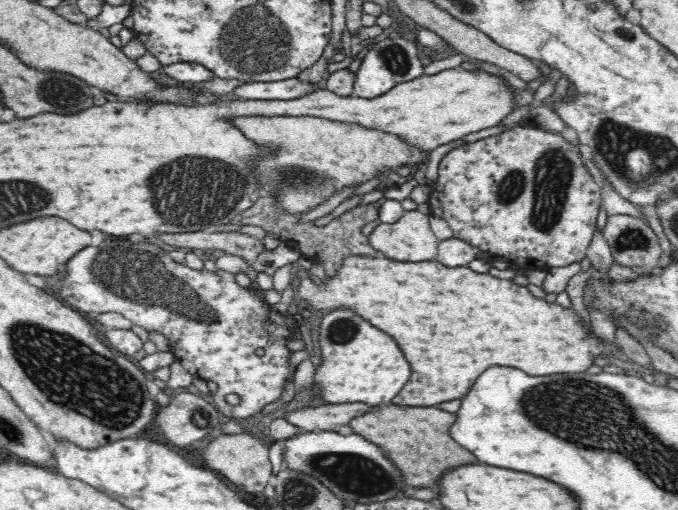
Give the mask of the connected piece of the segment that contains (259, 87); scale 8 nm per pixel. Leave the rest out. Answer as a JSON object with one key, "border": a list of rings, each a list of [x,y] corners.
{"border":[[[297,77],[276,82],[241,83],[232,90],[240,98],[248,100],[292,100],[314,92],[317,87],[300,81]]]}

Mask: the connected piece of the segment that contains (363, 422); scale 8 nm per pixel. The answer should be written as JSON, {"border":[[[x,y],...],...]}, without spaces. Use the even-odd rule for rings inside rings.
{"border":[[[388,406],[376,412],[364,412],[356,420],[352,418],[346,431],[352,430],[354,434],[360,434],[374,443],[388,457],[388,461],[394,462],[400,468],[406,484],[432,488],[436,486],[442,472],[446,472],[448,468],[476,464],[474,456],[448,436],[448,428],[454,424],[454,420],[456,414],[438,408]]]}

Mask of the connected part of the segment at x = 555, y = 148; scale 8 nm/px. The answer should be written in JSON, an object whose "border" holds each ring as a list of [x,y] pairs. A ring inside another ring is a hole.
{"border":[[[516,124],[510,128],[501,130],[496,135],[491,135],[475,142],[466,142],[448,151],[438,164],[438,179],[431,184],[432,192],[429,196],[430,214],[440,216],[446,220],[452,228],[453,236],[468,242],[476,249],[490,253],[494,260],[508,263],[514,268],[538,268],[568,266],[580,263],[587,256],[590,240],[596,228],[596,218],[598,218],[598,204],[600,204],[600,190],[596,185],[594,177],[590,176],[593,170],[589,162],[582,160],[583,146],[572,145],[562,137],[562,135],[552,134],[552,132],[537,129],[534,126],[523,126]]]}

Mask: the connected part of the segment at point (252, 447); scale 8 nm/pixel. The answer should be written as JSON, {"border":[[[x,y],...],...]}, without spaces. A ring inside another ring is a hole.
{"border":[[[241,430],[236,434],[214,433],[200,450],[200,456],[211,469],[222,472],[230,482],[244,488],[246,492],[263,492],[268,483],[273,482],[272,465],[268,459],[269,446],[254,433]]]}

